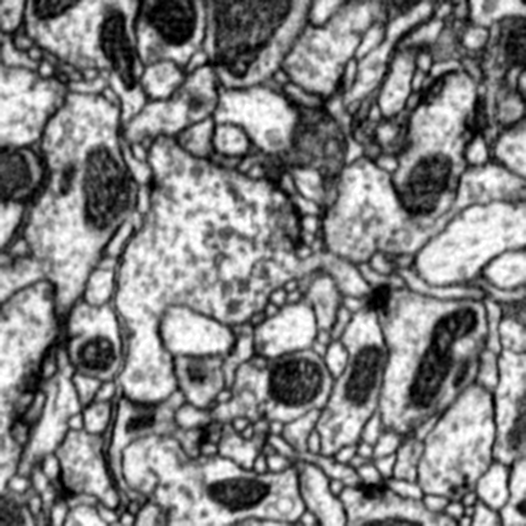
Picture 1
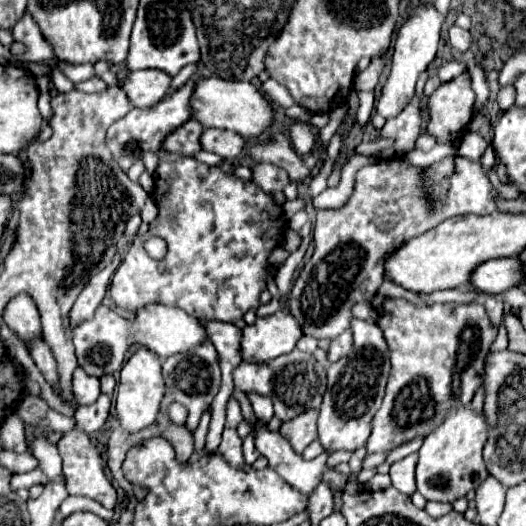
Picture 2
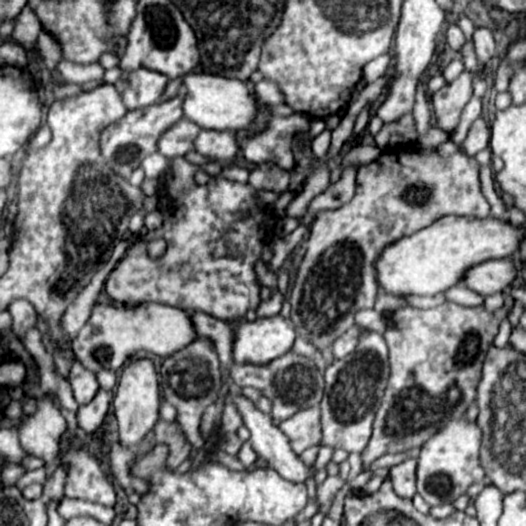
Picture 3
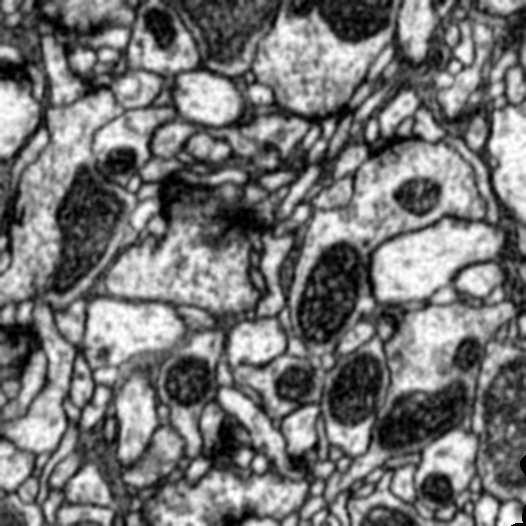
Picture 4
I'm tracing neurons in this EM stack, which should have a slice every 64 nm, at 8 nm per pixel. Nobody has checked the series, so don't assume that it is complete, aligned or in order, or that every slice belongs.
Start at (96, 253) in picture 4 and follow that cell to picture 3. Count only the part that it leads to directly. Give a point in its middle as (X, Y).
(73, 210)

